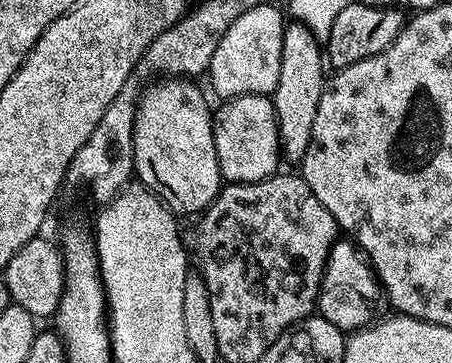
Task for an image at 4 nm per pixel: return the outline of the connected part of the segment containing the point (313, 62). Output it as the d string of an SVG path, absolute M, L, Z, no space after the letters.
M298 19L291 20L282 31L282 54L280 55L280 83L276 83L272 100L278 120L278 136L281 154L294 163L301 162L308 151L312 135L312 123L316 120L316 107L324 88L324 49L319 38L309 26Z

